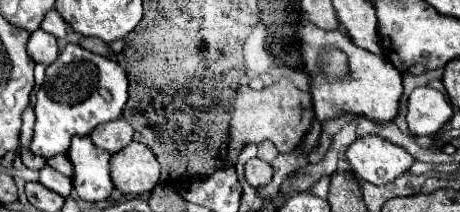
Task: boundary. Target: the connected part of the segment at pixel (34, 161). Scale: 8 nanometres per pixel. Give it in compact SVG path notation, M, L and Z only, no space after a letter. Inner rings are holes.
M19 148L23 164L32 170L41 170L46 166L47 160L43 157L33 155L28 149Z

